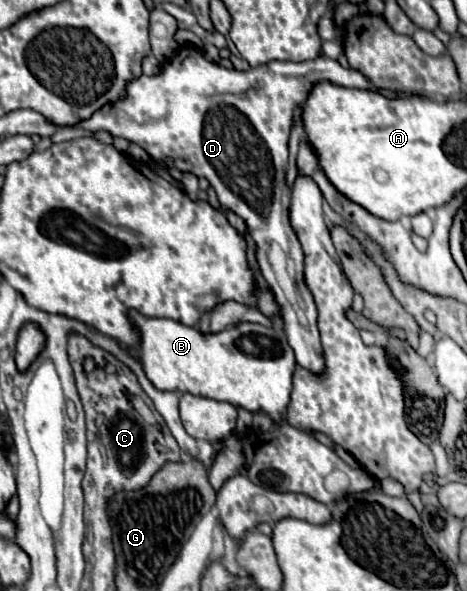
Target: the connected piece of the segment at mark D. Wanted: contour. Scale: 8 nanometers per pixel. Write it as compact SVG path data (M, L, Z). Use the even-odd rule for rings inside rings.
M181 47L173 59L163 63L159 75L141 75L131 81L131 85L127 85L127 101L107 105L107 109L95 113L91 121L77 125L91 131L107 131L115 137L133 141L153 159L179 171L205 177L211 183L219 197L221 211L231 211L247 223L247 231L257 247L261 275L275 295L285 337L295 351L295 359L303 367L311 369L311 373L319 373L319 369L323 369L323 355L317 331L317 309L303 283L303 251L289 225L289 191L285 185L285 169L293 111L307 99L307 93L315 81L367 89L389 99L411 95L377 89L361 71L351 67L345 69L335 59L325 55L299 63L269 61L265 65L251 67L249 71L237 71L207 61L195 47ZM267 241L277 243L287 255L289 279L295 285L293 303L285 295L267 261Z

